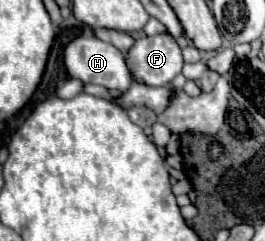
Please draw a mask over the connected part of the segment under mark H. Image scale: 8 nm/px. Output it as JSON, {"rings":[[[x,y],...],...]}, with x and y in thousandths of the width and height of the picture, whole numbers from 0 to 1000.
{"rings":[[[294,149],[287,166],[272,166],[242,207],[242,266],[272,324],[294,324],[325,349],[377,349],[438,390],[475,382],[506,349],[506,315],[491,315],[491,282],[475,274],[468,224],[438,191],[385,174],[362,149]]]}

